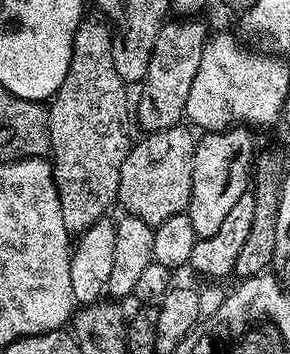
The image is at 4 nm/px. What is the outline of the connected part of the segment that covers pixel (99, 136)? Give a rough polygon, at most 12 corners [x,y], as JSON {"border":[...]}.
{"border":[[85,18],[50,113],[64,227],[117,202],[132,146],[113,34]]}

